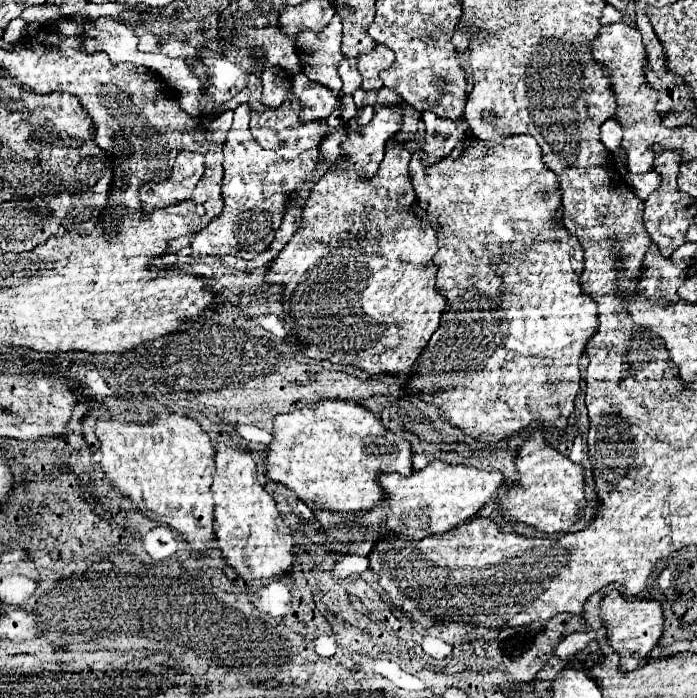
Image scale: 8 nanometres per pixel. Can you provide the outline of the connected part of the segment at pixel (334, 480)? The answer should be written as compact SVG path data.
M322 398L312 408L294 410L288 414L274 416L274 440L264 448L264 474L266 478L290 488L310 508L328 508L332 512L360 512L370 510L382 500L382 490L376 482L380 474L400 472L412 474L412 448L404 438L388 432L372 412L358 406L356 402Z

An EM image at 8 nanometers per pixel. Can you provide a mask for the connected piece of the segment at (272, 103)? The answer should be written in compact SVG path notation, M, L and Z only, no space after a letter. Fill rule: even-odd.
M264 66L260 72L262 78L262 98L260 102L268 108L280 108L284 102L284 94L288 94L292 86L292 76L276 66Z

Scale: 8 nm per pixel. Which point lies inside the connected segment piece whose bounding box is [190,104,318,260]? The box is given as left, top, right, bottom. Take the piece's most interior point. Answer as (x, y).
(257, 183)

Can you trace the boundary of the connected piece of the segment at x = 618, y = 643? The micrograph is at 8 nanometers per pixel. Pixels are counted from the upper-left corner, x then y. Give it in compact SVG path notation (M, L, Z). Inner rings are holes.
M612 590L600 604L600 618L606 626L606 644L624 656L636 656L640 658L642 664L646 664L648 654L652 648L658 644L664 628L664 618L662 618L662 608L660 602L656 600L626 600L618 590Z

